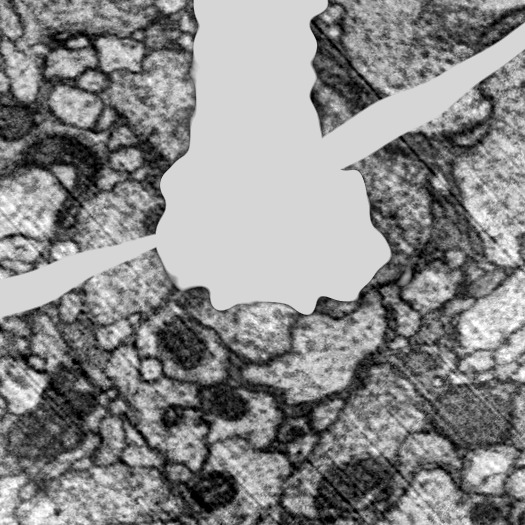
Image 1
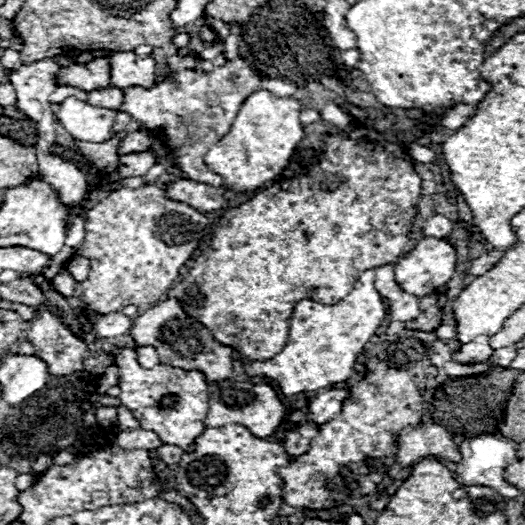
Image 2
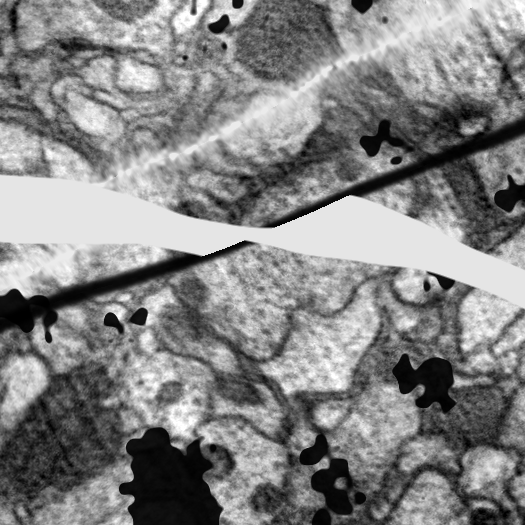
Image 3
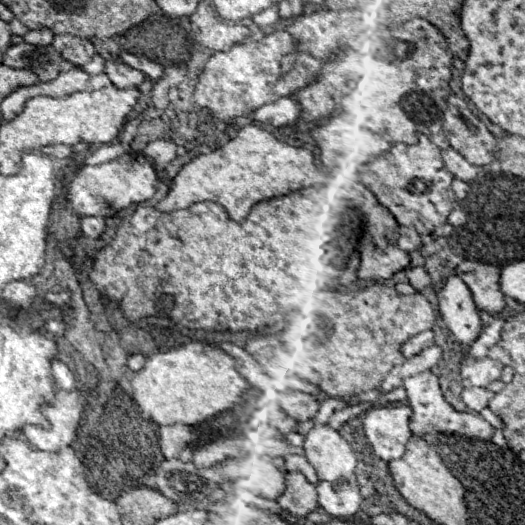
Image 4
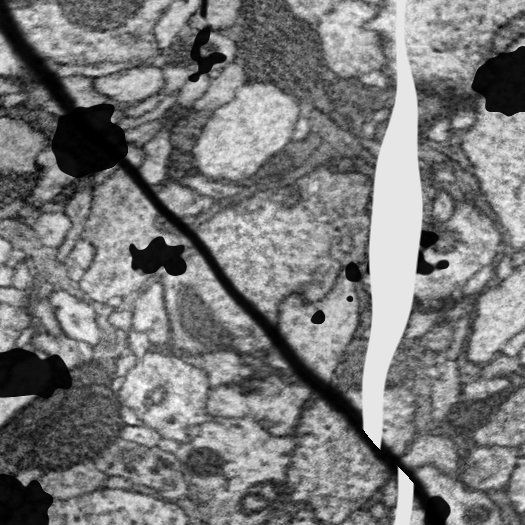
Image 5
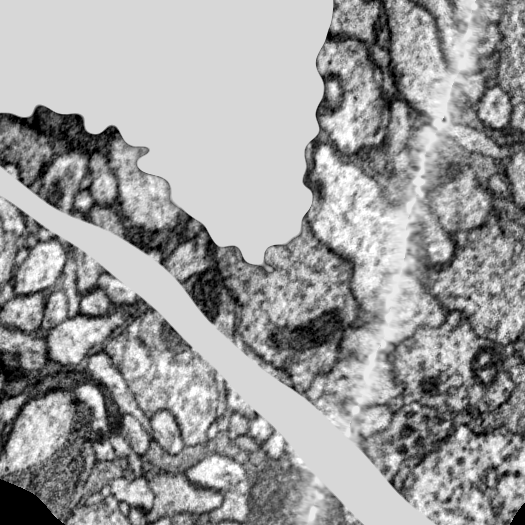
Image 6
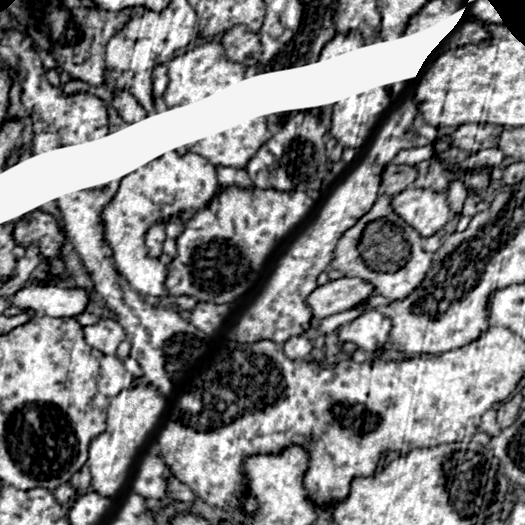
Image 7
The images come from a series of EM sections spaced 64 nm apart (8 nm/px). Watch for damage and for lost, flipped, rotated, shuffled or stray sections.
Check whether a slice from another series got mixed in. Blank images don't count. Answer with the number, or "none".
7

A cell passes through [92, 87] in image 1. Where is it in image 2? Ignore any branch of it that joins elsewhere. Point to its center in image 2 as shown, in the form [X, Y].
[111, 99]

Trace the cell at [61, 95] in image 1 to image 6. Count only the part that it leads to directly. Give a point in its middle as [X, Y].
[68, 344]

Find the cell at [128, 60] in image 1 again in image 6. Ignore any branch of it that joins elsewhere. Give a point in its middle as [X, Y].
[43, 267]

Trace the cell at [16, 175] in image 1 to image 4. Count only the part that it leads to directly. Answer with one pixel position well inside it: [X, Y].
[431, 412]

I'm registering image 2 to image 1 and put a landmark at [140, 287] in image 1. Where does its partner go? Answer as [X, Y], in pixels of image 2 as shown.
[137, 281]

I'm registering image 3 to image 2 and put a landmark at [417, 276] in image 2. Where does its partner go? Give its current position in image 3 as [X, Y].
[416, 285]

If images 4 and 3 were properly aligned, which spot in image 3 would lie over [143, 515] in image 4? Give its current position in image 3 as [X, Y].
[226, 1]

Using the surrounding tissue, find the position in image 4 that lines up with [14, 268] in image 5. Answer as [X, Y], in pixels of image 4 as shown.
[474, 374]

